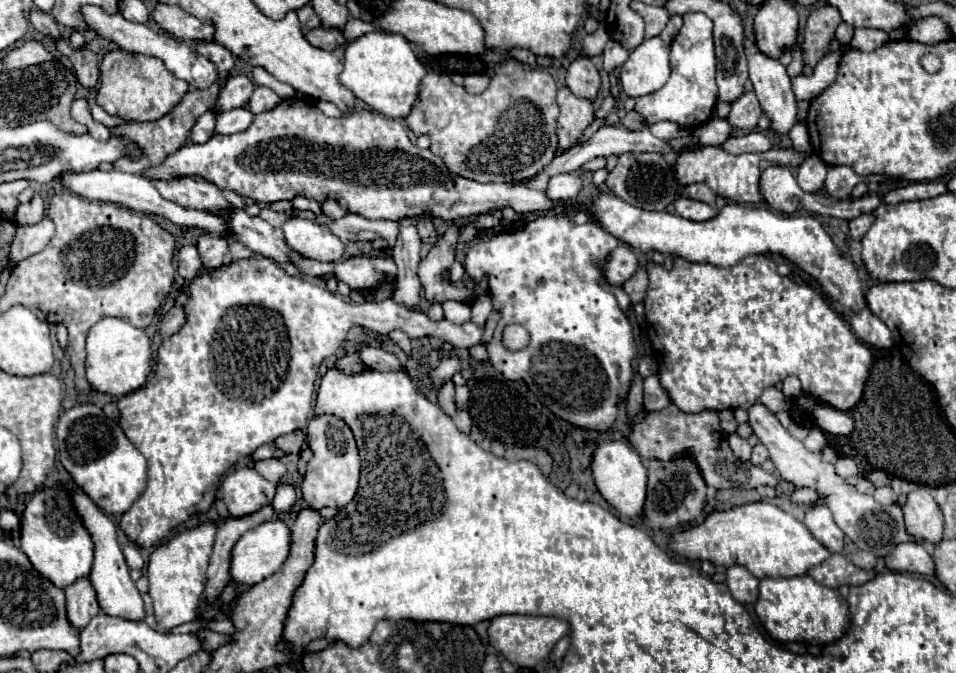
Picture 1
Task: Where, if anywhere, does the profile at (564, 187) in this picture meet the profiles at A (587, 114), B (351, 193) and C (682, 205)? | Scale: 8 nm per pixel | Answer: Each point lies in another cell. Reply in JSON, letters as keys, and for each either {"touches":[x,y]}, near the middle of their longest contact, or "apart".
{"A":"apart","B":{"touches":[549,196]},"C":"apart"}

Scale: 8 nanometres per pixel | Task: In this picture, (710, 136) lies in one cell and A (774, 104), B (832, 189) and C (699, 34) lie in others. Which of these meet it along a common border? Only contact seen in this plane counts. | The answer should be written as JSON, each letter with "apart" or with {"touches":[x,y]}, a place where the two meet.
{"A":"apart","B":"apart","C":{"touches":[703,123]}}

